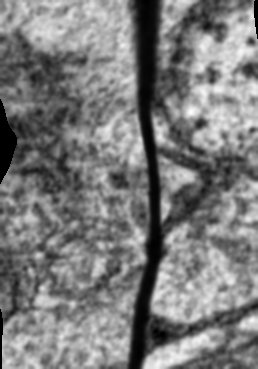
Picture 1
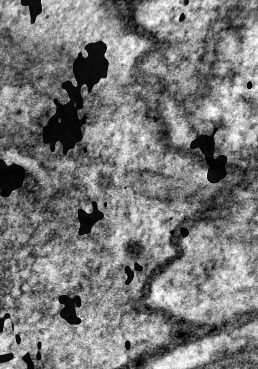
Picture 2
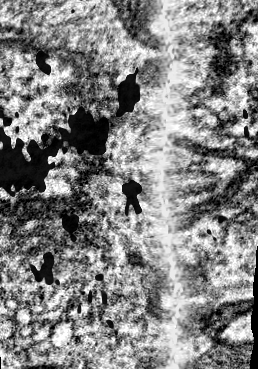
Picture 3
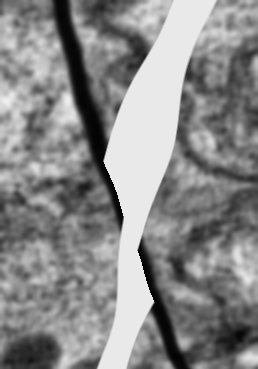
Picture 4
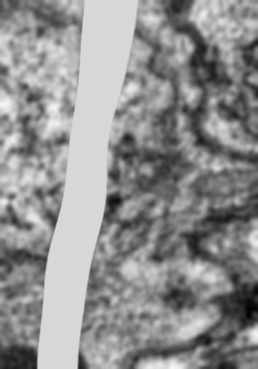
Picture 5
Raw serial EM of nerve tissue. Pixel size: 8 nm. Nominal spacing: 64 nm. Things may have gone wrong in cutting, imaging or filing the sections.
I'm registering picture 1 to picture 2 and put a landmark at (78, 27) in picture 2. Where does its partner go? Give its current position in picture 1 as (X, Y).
(110, 28)

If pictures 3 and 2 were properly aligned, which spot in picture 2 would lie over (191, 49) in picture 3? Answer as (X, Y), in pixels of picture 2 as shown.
(195, 55)

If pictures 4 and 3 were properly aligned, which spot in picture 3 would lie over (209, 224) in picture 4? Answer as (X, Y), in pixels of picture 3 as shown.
(210, 206)

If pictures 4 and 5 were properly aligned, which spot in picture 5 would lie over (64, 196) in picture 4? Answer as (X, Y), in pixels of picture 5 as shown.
(53, 212)

